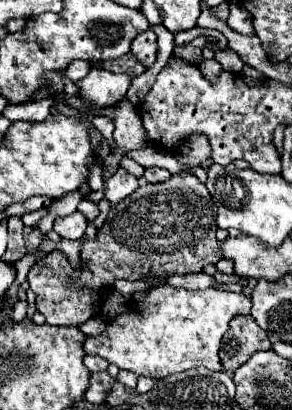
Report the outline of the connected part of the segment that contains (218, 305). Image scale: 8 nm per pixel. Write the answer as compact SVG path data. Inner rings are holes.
M156 285L142 301L128 303L122 313L106 323L106 331L100 335L88 335L84 351L100 355L108 363L136 375L164 379L178 371L194 367L206 367L210 371L222 371L218 357L220 339L228 331L228 323L236 315L248 315L252 303L242 293L224 289L176 289L170 285Z

